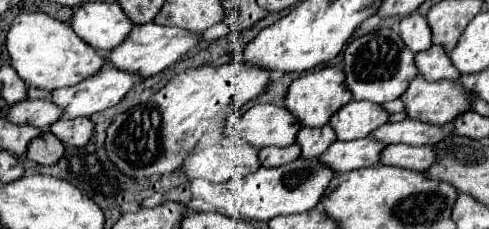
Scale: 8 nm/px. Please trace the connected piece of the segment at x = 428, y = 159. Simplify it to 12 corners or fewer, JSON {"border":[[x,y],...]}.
{"border":[[387,145],[383,165],[425,171],[435,163],[429,145]]}

